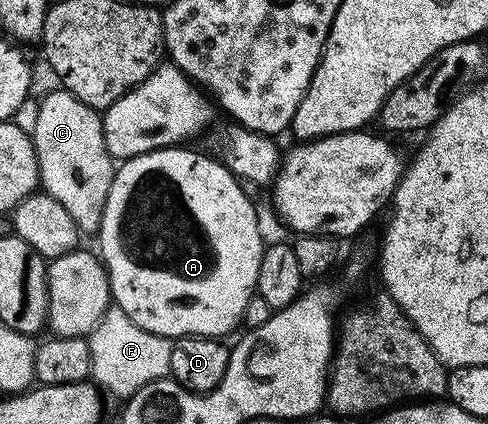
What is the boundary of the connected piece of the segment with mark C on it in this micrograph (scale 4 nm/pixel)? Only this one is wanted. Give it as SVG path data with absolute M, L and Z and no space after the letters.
M54 90L39 99L37 129L33 133L35 152L39 162L39 181L46 194L52 195L57 201L61 201L61 206L67 210L69 217L73 217L73 221L78 225L80 232L91 231L91 233L95 233L98 232L101 217L105 213L105 201L109 197L109 189L116 169L116 164L105 145L103 116L96 108L85 105L67 91Z

